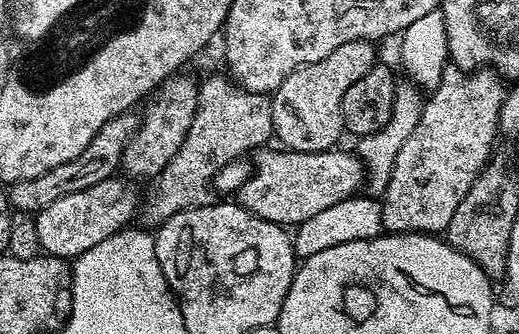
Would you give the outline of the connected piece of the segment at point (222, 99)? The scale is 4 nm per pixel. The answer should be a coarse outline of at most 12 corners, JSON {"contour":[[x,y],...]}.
{"contour":[[201,80],[176,157],[141,204],[143,228],[215,202],[214,178],[271,142],[270,99]]}

